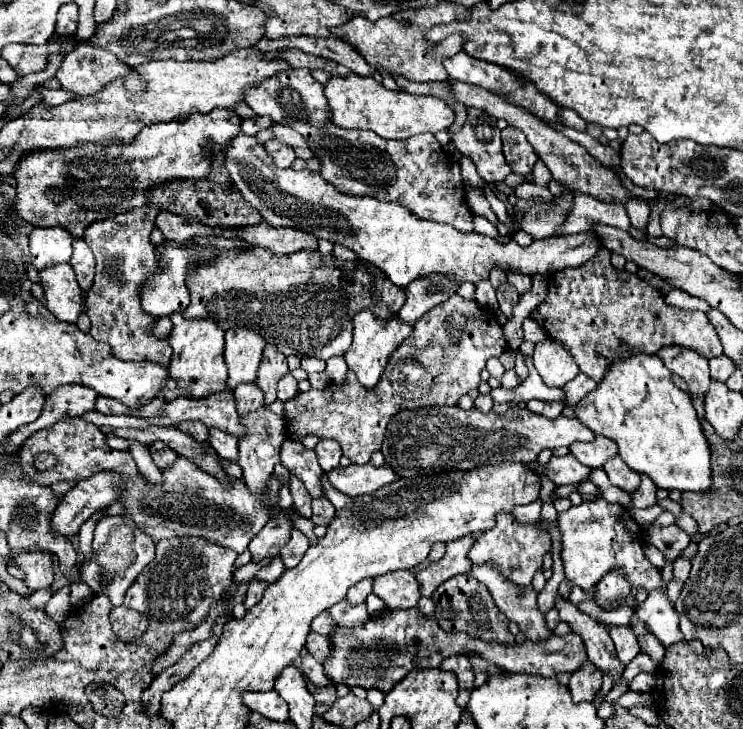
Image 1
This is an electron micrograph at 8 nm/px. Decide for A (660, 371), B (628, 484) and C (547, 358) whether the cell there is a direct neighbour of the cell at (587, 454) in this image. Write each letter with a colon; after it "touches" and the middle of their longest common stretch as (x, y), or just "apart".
A: touches (610, 439)
B: touches (608, 460)
C: apart

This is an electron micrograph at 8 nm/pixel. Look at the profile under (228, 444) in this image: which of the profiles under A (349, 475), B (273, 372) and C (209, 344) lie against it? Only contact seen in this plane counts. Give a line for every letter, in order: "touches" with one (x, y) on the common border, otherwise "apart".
A: apart
B: apart
C: apart

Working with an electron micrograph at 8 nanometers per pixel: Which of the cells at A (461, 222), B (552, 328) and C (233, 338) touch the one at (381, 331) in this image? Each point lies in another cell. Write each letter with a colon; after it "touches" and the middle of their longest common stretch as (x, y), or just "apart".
A: apart
B: apart
C: apart

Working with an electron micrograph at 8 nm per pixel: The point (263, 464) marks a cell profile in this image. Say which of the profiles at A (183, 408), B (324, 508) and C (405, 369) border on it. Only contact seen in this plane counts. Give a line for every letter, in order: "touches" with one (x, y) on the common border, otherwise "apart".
A: touches (245, 428)
B: apart
C: touches (285, 426)

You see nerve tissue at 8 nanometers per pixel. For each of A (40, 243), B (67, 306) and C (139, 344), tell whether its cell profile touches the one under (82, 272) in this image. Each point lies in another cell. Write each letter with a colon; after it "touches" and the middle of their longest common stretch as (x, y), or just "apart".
A: touches (72, 250)
B: touches (76, 278)
C: touches (94, 261)

